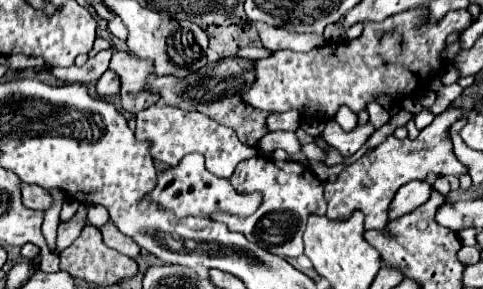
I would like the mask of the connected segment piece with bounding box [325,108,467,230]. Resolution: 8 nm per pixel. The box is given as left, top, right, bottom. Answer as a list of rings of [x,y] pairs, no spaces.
[[[457,108],[445,110],[443,114],[435,116],[435,120],[421,130],[421,134],[415,140],[397,140],[395,136],[389,136],[383,144],[379,144],[373,152],[365,154],[363,160],[357,160],[349,164],[335,182],[325,184],[325,200],[329,204],[327,216],[331,220],[335,218],[347,218],[353,210],[361,210],[365,214],[365,230],[383,230],[389,222],[387,208],[393,200],[395,192],[407,184],[409,180],[425,180],[429,174],[437,176],[461,176],[467,172],[467,168],[455,158],[451,140],[445,136],[445,130],[459,118],[467,116],[467,112],[461,112]]]

